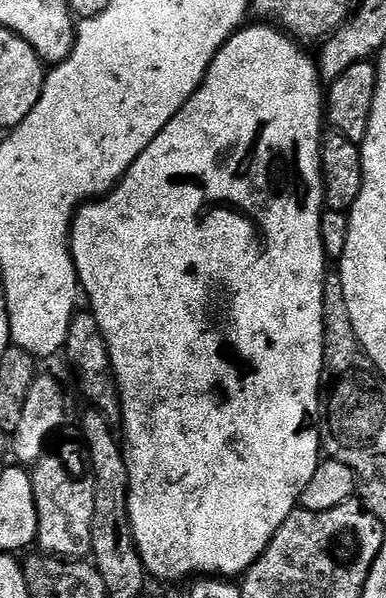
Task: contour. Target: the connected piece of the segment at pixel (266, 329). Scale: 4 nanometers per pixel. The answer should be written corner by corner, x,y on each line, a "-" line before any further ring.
268,22
249,23
241,27
218,50
218,54
210,62
208,74
200,84
200,89
188,99
186,106
166,122
166,126
142,150
141,156
130,166
130,170
120,179
107,196
93,199
80,205
72,218
70,243
72,245
72,261
76,263
76,274
80,277
83,295
88,295
90,311
95,316
102,334
106,338
106,346
110,350
112,372
116,375
116,385
120,391
120,414
122,417
122,447
126,470
130,474
130,522
140,557
144,563
144,571
149,577
157,576
160,580
180,580
183,576
195,577
197,574
211,574
216,578
236,578
247,572
248,567
266,550
274,534
286,522
290,513
297,511
302,490
306,490
306,482
310,482
314,470
322,459
322,377
324,375
324,277
326,275
326,257
322,246
322,214
326,210
324,202
324,175
320,169
320,141
326,128
326,96
322,91
321,74
317,61
303,52
301,45
292,36

